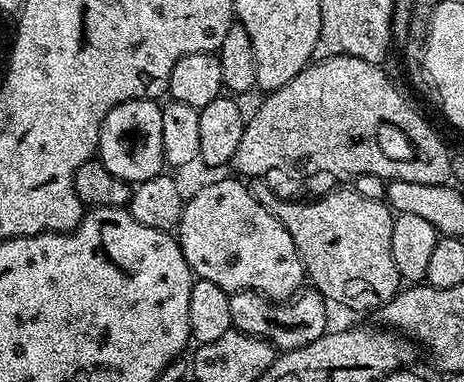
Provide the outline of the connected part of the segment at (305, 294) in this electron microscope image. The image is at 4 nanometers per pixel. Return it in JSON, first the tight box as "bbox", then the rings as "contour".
{"bbox":[230,287,330,351],"contour":[[[312,287],[305,288],[291,299],[281,301],[269,299],[252,289],[243,289],[230,296],[233,329],[240,333],[255,333],[267,337],[280,351],[297,349],[329,332],[328,309],[330,310],[329,302]]]}

